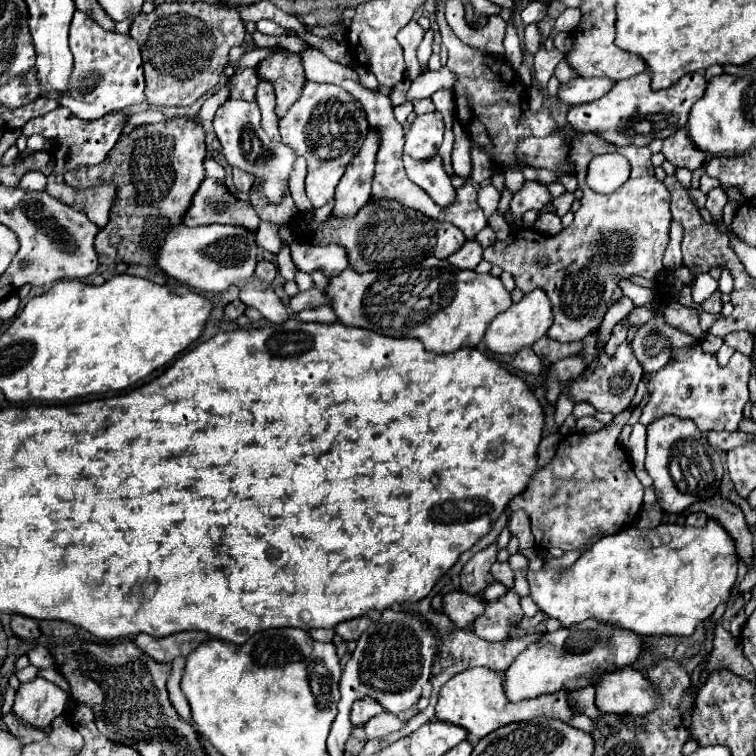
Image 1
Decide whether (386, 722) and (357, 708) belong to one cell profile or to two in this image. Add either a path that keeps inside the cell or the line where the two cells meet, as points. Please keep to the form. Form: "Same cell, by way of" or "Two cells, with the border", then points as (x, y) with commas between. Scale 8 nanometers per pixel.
Two cells, with the border (361, 726), (364, 726), (364, 723), (367, 723), (370, 719), (372, 719), (372, 717), (375, 717), (376, 715), (380, 715), (380, 713), (385, 712)

